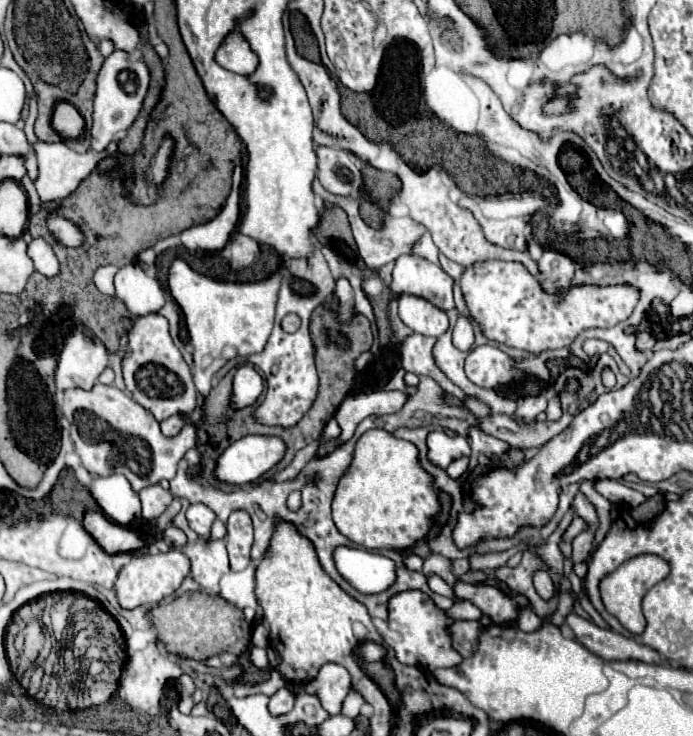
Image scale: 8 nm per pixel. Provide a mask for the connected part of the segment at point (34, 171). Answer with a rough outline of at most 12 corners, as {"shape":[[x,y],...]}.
{"shape":[[32,151],[24,155],[30,181],[38,177],[38,163]]}

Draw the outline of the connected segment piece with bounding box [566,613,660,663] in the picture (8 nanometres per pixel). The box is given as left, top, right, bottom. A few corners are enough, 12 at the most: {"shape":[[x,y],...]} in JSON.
{"shape":[[570,613],[566,623],[606,661],[660,663],[658,651]]}

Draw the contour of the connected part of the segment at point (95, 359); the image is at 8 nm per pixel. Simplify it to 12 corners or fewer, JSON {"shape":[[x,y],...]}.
{"shape":[[76,329],[66,337],[56,387],[92,389],[108,367],[102,341]]}

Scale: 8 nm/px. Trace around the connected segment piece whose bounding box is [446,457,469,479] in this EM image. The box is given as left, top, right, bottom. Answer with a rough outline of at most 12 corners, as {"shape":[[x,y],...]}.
{"shape":[[468,457],[453,461],[446,469],[450,478],[457,479],[455,471],[465,472],[469,465]]}

